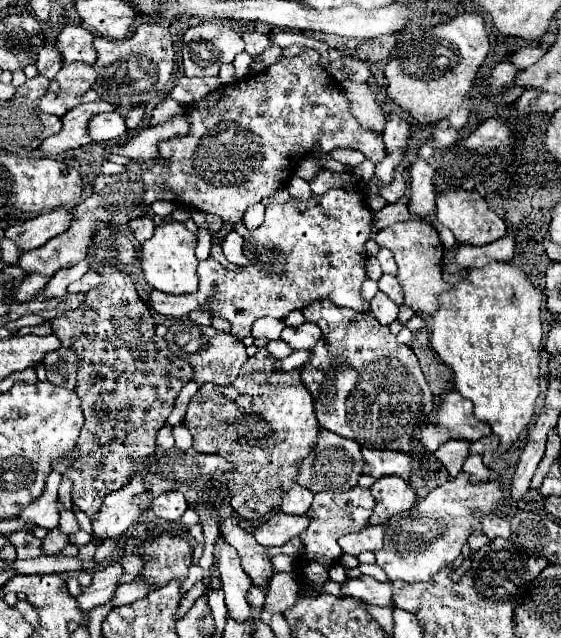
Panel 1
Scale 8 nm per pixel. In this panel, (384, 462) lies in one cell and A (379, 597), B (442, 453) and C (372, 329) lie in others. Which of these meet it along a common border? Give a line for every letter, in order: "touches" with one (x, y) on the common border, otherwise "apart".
A: apart
B: apart
C: touches (387, 449)

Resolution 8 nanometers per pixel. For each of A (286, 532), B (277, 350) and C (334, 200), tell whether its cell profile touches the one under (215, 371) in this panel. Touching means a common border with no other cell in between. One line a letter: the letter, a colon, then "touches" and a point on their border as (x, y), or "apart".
A: apart
B: apart
C: touches (235, 336)

